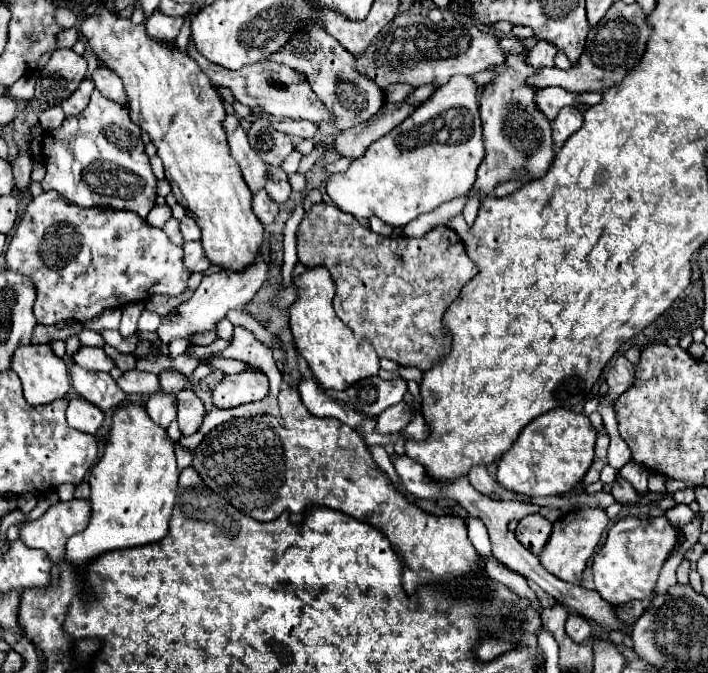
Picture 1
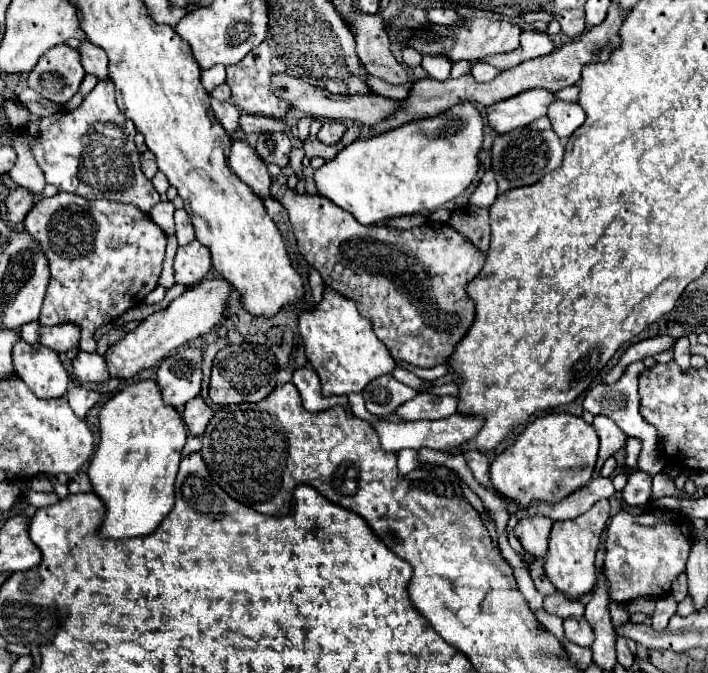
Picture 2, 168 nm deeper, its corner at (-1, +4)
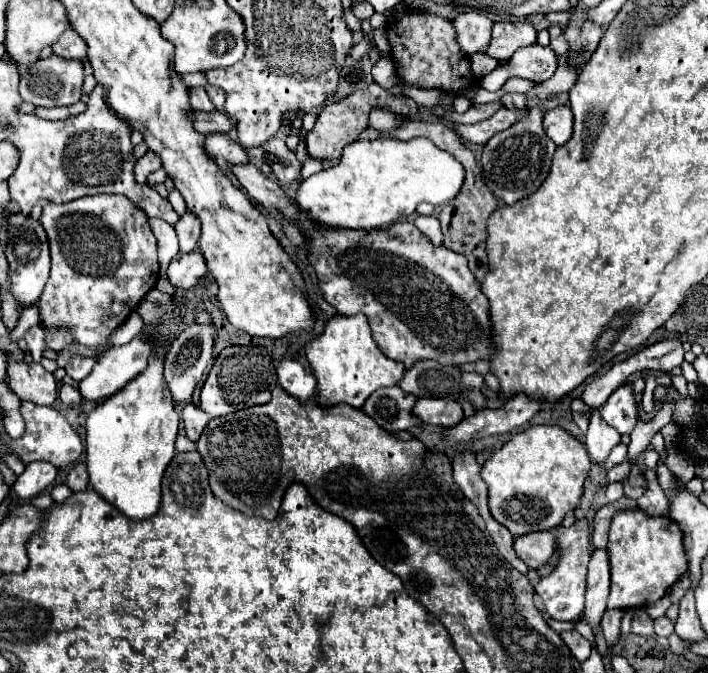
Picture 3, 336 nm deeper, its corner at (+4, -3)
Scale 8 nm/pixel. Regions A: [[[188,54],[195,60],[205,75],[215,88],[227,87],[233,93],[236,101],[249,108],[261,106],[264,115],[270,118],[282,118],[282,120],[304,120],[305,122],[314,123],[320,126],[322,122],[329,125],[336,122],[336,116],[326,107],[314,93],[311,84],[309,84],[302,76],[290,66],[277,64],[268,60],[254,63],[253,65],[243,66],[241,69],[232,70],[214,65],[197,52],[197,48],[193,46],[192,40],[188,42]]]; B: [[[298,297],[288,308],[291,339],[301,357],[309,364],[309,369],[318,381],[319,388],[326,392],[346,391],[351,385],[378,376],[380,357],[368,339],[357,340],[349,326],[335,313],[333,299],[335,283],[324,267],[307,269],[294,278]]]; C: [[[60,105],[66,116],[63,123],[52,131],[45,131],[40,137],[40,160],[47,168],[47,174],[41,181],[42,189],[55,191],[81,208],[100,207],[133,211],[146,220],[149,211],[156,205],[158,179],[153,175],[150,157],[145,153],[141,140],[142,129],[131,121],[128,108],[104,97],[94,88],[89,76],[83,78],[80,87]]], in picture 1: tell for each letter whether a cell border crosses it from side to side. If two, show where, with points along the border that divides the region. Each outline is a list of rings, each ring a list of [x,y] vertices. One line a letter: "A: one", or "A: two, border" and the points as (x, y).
A: one
B: one
C: two, border (94, 88), (86, 105), (77, 114), (66, 117)

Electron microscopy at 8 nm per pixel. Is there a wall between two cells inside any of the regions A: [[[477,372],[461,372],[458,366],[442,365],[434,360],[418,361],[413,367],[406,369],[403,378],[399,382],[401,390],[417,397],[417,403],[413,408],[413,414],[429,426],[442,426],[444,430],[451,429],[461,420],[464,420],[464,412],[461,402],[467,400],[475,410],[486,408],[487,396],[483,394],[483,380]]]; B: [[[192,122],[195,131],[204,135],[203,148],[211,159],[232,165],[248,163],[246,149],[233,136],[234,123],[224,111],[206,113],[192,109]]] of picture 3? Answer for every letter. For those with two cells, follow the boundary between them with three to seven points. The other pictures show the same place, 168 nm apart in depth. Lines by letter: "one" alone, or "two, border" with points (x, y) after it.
A: two, border (418, 399), (421, 397), (439, 397), (455, 399), (460, 403)
B: two, border (232, 134), (229, 132), (212, 132), (204, 135)

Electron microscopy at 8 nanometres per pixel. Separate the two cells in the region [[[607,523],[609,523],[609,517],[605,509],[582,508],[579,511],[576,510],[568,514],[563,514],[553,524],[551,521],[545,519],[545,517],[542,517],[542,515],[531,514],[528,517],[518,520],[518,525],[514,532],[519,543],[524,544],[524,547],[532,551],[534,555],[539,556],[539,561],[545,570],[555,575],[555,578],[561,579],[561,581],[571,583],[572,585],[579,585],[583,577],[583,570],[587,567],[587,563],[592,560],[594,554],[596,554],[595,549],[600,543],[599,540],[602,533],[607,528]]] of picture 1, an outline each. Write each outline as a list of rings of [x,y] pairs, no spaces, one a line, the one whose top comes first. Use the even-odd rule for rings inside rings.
[[[582,508],[579,511],[563,514],[552,524],[552,532],[539,556],[539,561],[545,570],[572,585],[579,585],[583,577],[583,570],[592,560],[595,549],[600,543],[602,533],[607,528],[609,517],[605,509]]]
[[[531,514],[518,520],[515,536],[519,543],[532,551],[534,555],[540,555],[552,532],[551,521],[539,514]]]

